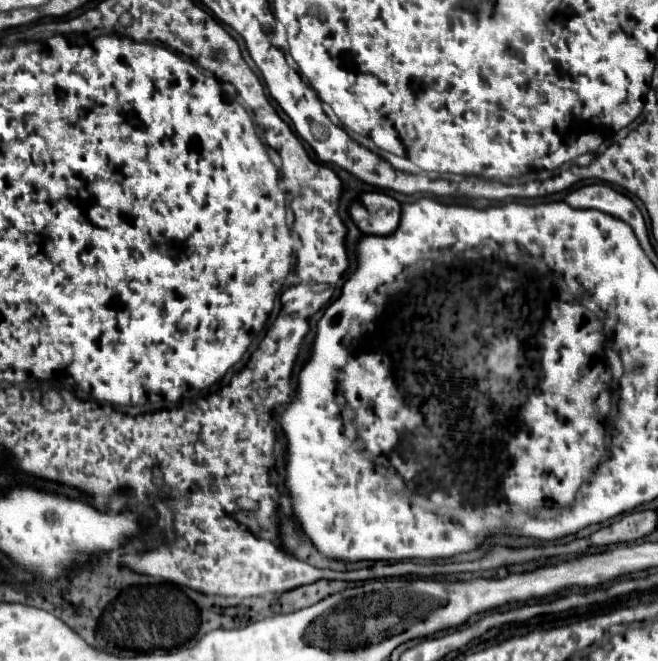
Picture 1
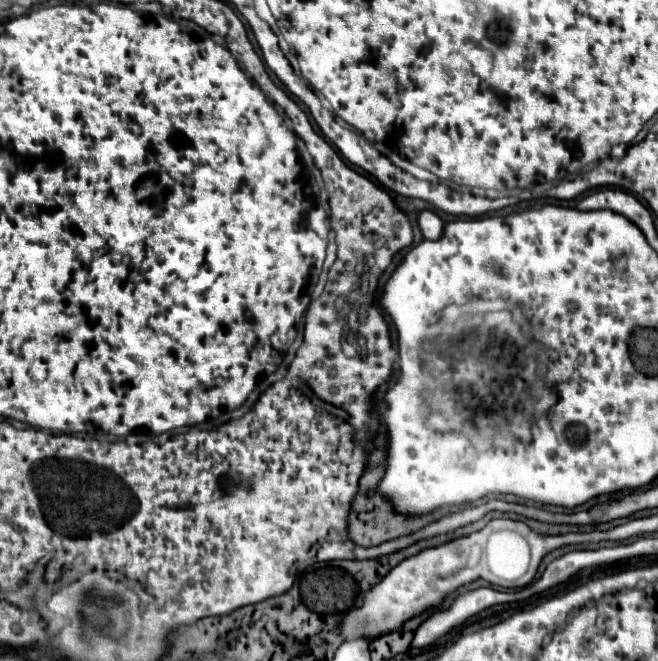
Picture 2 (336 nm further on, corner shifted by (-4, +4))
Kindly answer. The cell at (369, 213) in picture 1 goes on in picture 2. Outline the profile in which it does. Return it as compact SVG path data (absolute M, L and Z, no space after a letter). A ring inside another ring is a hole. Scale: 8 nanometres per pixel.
M430 210L420 212L418 224L420 224L420 230L422 230L424 238L428 238L428 240L438 240L438 238L442 236L444 222L442 222L442 218L436 216L434 212L430 212Z

